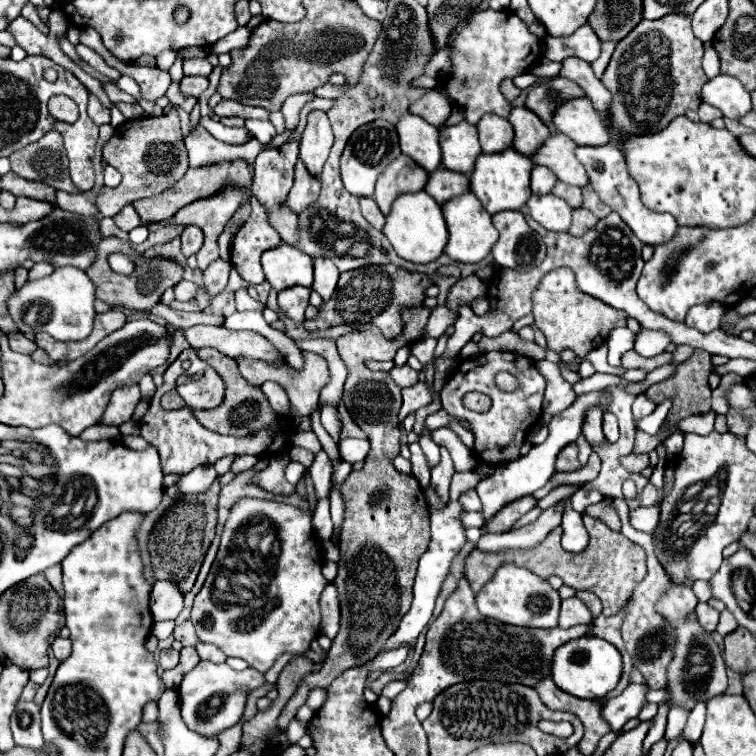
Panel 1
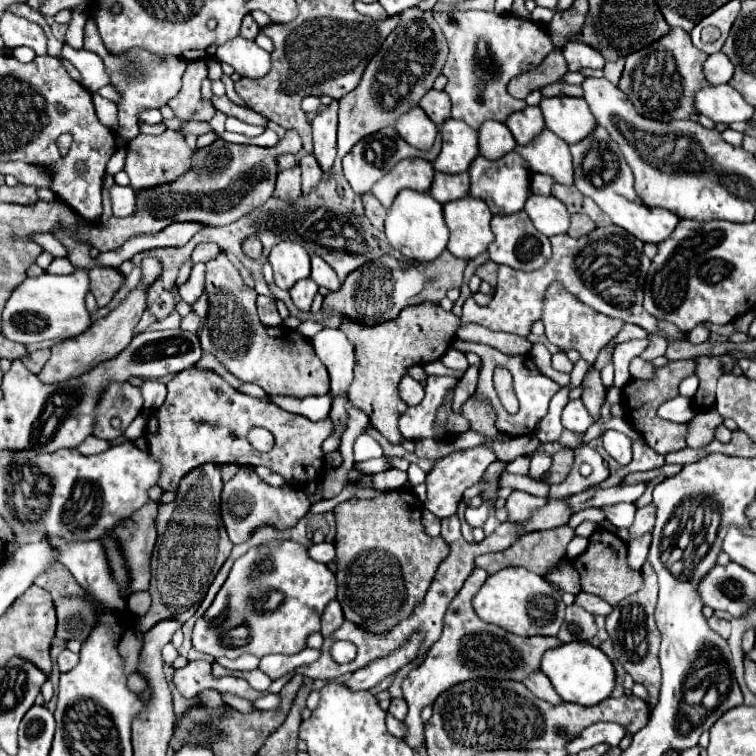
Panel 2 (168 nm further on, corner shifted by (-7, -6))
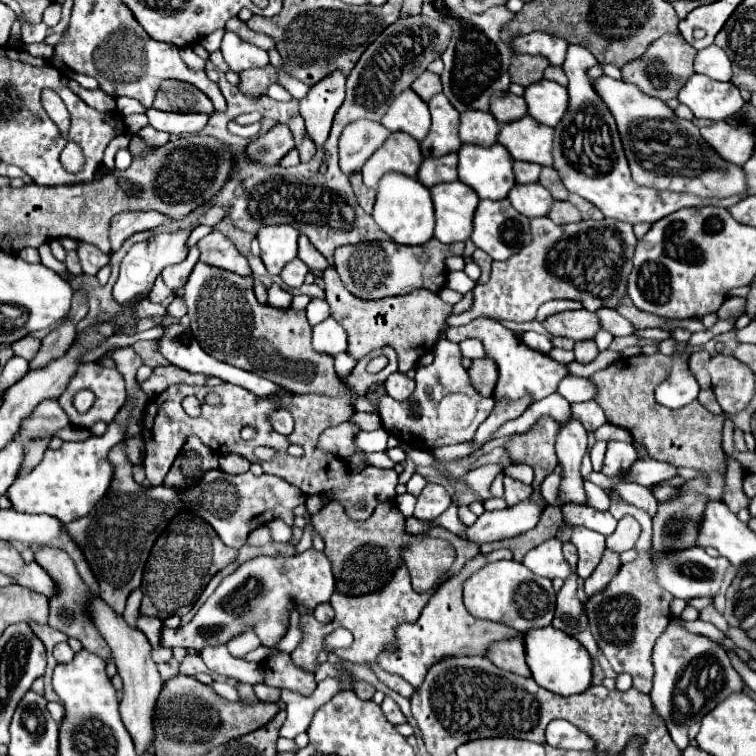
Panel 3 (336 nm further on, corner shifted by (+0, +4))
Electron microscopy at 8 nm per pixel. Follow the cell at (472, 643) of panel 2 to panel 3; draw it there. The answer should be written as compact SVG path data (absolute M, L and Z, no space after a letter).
M500 549L500 551L492 551L488 555L478 553L468 565L464 565L464 569L456 575L450 577L448 581L444 581L436 593L430 597L430 601L426 603L420 619L414 625L402 625L396 633L398 633L398 651L396 653L382 653L378 659L378 665L392 673L392 675L400 675L402 679L406 679L412 687L420 687L426 673L430 671L432 665L436 665L442 659L448 657L472 657L472 655L486 655L490 645L496 641L504 641L504 639L514 639L514 637L522 637L520 631L504 625L504 623L496 623L496 621L484 621L484 619L476 619L468 613L468 609L462 603L462 585L464 581L476 573L478 569L482 569L488 563L494 563L498 559L512 559L512 553L508 553L508 549Z

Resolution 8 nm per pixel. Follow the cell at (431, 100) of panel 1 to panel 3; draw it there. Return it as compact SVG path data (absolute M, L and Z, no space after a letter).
M424 71L414 83L412 83L412 89L418 93L418 97L422 101L430 101L434 95L442 93L442 83L440 83L440 77L430 73L430 71Z

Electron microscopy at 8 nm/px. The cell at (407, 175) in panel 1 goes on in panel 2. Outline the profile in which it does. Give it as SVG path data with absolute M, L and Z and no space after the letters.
M403 159L399 161L375 187L371 193L381 201L383 207L391 207L393 199L401 189L413 189L413 191L429 191L433 183L435 169L425 159Z

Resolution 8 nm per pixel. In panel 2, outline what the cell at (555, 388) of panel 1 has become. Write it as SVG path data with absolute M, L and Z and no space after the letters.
M575 399L565 405L563 415L561 415L561 423L565 429L585 433L595 423L595 419L591 419L591 415L587 415L587 409L583 407L581 399Z

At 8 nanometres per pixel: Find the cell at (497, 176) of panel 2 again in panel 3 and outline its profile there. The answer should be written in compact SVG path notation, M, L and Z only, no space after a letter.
M500 143L492 147L462 145L458 157L460 181L470 185L480 199L504 199L516 185L514 159Z

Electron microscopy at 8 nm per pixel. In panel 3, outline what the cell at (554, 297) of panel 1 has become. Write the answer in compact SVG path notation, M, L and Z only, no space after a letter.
M588 309L578 311L562 311L556 315L550 315L544 321L544 327L550 335L568 337L574 341L588 341L594 339L600 331L600 319L596 313Z

